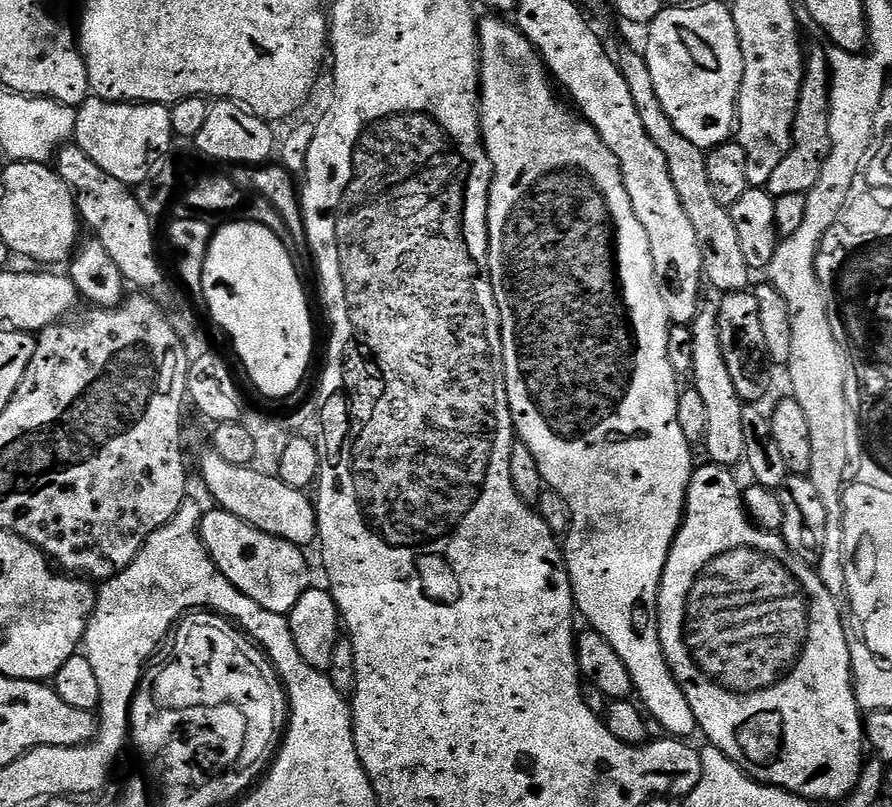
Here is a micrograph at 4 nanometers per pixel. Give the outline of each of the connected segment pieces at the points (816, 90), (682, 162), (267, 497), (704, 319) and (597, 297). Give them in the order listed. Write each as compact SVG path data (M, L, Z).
M822 47L807 53L804 65L804 81L800 87L800 97L796 107L796 117L792 127L792 149L778 162L774 174L770 174L767 189L770 195L778 197L786 194L807 194L822 173L823 164L831 152L830 118L828 117L829 88L832 73L828 70L828 53Z
M632 48L625 50L618 56L620 72L626 78L626 86L630 86L630 94L634 97L634 106L638 106L638 115L642 118L642 126L646 129L646 134L654 138L654 143L662 154L666 154L666 166L670 166L670 182L674 182L674 191L678 193L678 202L686 209L686 214L690 218L690 223L694 225L694 234L698 234L698 246L702 250L702 262L704 263L704 278L709 285L713 284L717 288L717 293L743 292L753 283L753 269L749 268L745 256L742 255L742 246L738 243L738 233L734 230L734 218L730 218L728 209L714 198L714 189L710 187L710 177L706 171L705 149L694 146L690 138L682 138L678 130L670 122L666 110L662 110L662 102L658 102L658 90L654 90L654 78L650 78L650 66L644 61L643 51Z
M208 446L200 456L200 476L204 479L209 494L216 499L215 503L224 511L242 518L250 526L297 546L305 546L304 544L310 543L311 540L313 543L317 539L316 506L313 497L307 491L286 486L286 482L282 482L279 475L267 477L264 474L258 474L257 470L250 466L243 468L234 466L234 462L225 462L212 447Z
M701 303L690 325L694 334L694 366L690 373L690 380L696 383L696 392L704 403L704 448L708 451L707 459L713 464L725 466L739 465L746 450L746 437L742 431L742 410L745 403L741 400L738 390L734 390L734 381L730 378L730 370L726 370L726 358L722 358L722 342L718 342L718 310L719 303Z
M496 14L489 17L489 20L481 19L478 24L480 133L484 135L484 149L488 152L493 170L492 185L488 191L488 273L500 311L504 385L508 391L512 427L519 443L530 446L530 454L534 454L534 462L538 462L538 470L542 470L545 485L551 491L562 494L562 498L566 498L566 506L570 506L572 521L568 535L563 537L562 547L577 613L588 619L587 627L591 631L602 634L602 638L606 638L606 642L614 646L614 654L622 658L628 677L632 679L635 695L640 695L639 703L643 711L649 717L662 722L669 737L692 738L688 736L697 735L698 732L694 710L690 710L690 702L686 702L686 694L682 694L666 662L656 617L662 574L666 570L666 558L670 554L674 538L680 529L680 521L684 518L684 501L688 499L688 483L692 481L694 463L692 464L692 452L688 449L688 436L680 425L680 392L676 389L678 377L666 354L670 321L666 302L658 290L658 278L654 274L654 254L650 254L650 238L646 234L646 226L638 222L634 206L630 206L630 194L626 194L626 186L622 182L620 163L610 146L606 146L606 142L598 138L598 130L594 130L592 124L570 110L567 103L560 104L556 97L557 89L544 67L540 53L522 35L515 23L508 21L507 24L504 21L507 19Z

